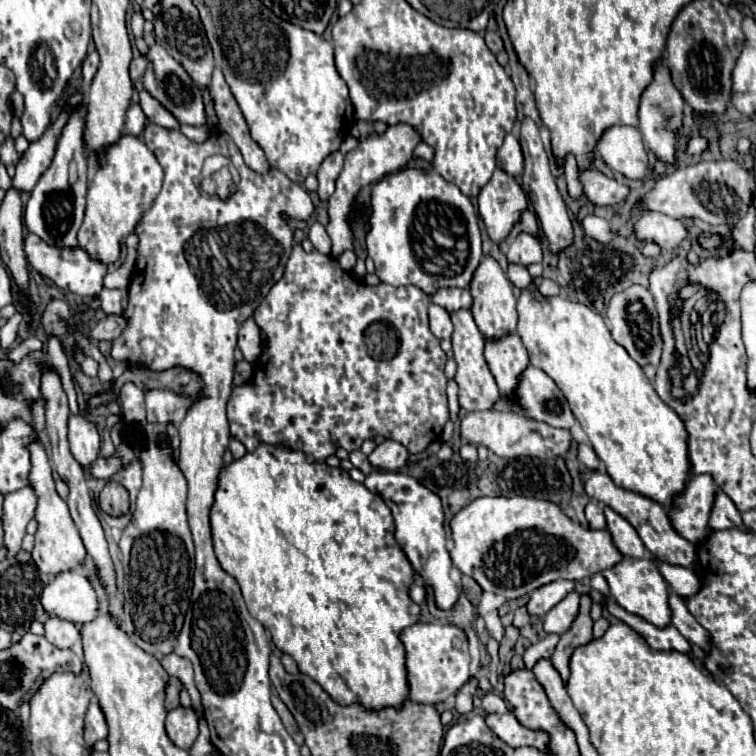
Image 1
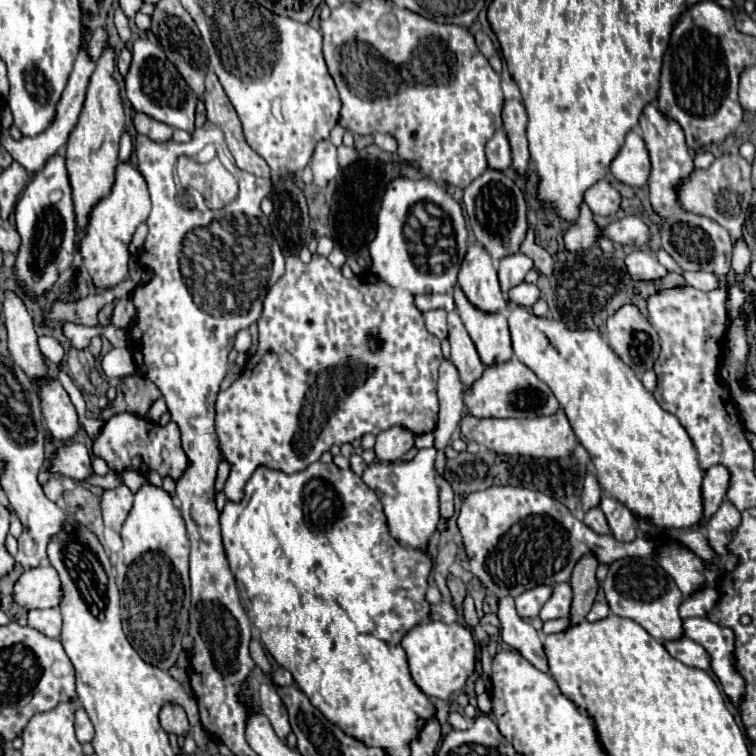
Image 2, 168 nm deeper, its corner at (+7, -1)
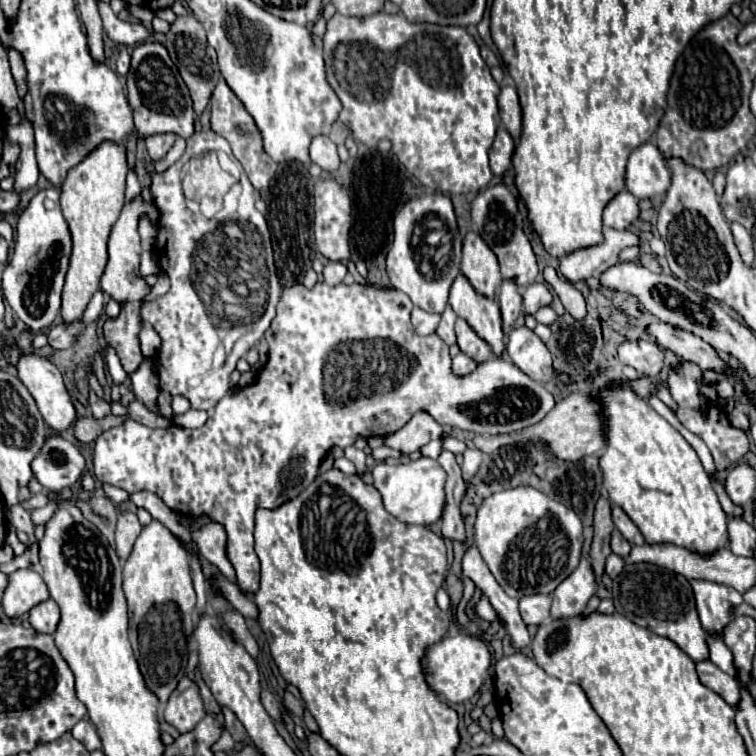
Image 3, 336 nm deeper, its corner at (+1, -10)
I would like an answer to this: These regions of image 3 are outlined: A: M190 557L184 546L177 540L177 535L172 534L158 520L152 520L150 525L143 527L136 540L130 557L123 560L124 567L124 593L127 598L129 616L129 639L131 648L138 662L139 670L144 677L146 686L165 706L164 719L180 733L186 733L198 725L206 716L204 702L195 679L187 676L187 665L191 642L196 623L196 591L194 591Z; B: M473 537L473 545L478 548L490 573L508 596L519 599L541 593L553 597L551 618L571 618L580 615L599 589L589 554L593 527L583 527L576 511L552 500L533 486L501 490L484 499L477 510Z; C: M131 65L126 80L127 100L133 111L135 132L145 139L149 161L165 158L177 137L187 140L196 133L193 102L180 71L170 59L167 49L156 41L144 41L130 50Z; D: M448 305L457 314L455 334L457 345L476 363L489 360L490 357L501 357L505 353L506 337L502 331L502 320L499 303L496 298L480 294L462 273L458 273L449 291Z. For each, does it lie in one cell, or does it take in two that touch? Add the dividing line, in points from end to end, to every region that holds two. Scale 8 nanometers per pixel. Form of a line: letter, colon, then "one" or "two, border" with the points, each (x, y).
A: two, border (186, 675), (177, 682), (175, 688), (169, 694), (165, 705)
B: two, border (583, 527), (582, 550), (579, 561), (551, 594)
C: two, border (177, 136), (172, 132), (157, 132), (144, 138)
D: two, border (457, 317), (461, 317), (489, 345), (494, 355)

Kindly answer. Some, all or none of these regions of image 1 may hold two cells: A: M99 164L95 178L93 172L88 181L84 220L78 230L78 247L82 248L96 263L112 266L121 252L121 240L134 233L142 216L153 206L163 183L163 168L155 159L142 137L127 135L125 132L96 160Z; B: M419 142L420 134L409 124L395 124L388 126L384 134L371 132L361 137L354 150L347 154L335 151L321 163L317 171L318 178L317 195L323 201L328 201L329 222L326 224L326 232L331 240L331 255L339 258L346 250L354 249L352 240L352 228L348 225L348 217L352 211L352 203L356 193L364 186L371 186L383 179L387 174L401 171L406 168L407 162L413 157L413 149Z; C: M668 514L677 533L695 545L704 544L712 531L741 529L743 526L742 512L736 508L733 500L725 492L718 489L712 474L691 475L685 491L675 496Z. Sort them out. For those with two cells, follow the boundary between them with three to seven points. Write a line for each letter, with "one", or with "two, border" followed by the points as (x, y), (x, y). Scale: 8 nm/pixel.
A: one
B: two, border (344, 154), (343, 167), (336, 177), (335, 188), (328, 200)
C: two, border (719, 490), (715, 494), (707, 521), (712, 530)

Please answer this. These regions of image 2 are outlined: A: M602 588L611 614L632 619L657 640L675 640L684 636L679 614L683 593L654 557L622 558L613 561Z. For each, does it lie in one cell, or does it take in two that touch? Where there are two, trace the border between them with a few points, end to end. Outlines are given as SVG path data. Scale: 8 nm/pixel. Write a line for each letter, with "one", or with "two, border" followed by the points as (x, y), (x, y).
A: one

